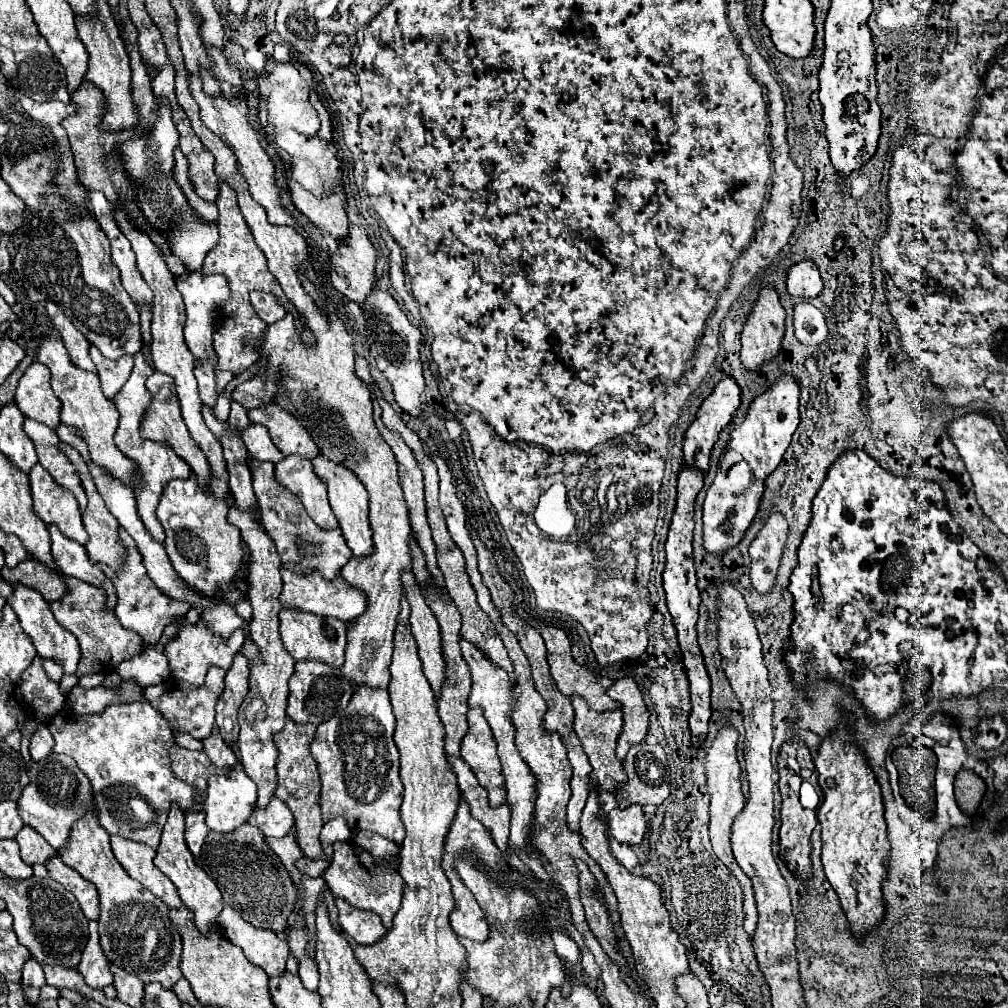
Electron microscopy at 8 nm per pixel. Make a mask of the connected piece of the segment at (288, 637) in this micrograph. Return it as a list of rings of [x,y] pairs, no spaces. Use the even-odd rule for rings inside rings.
[[[281,608],[279,612],[279,620],[281,620],[281,640],[283,646],[287,648],[287,652],[295,658],[295,660],[321,660],[327,662],[335,668],[339,668],[345,660],[343,660],[343,652],[345,652],[345,640],[347,640],[347,624],[329,616],[315,616],[311,612],[303,612],[299,608]]]

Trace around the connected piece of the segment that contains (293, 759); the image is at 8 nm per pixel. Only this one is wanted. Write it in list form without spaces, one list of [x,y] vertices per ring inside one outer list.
[[[287,718],[285,728],[273,736],[273,742],[279,750],[275,796],[281,798],[287,804],[287,808],[293,812],[295,828],[297,828],[297,844],[303,856],[307,858],[323,856],[323,846],[319,844],[319,832],[323,828],[323,818],[319,808],[321,782],[319,782],[319,770],[317,770],[315,758],[311,756],[311,750],[309,750],[313,736],[315,736],[313,724],[295,724],[291,718]]]

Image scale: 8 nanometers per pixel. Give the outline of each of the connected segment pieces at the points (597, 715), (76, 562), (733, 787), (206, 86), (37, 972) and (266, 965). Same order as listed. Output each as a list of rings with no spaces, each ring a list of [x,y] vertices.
[[[571,696],[571,704],[575,710],[575,724],[573,724],[573,732],[577,734],[589,764],[593,766],[591,774],[589,774],[589,782],[595,784],[599,790],[609,790],[613,792],[617,788],[619,782],[627,780],[627,774],[621,766],[621,762],[615,756],[615,746],[617,746],[617,738],[621,734],[621,726],[623,726],[623,712],[621,710],[609,710],[609,712],[595,712],[587,706],[587,702],[581,696]]]
[[[49,526],[49,534],[51,534],[51,554],[53,554],[55,564],[61,568],[61,572],[65,576],[73,576],[73,578],[79,578],[83,582],[103,588],[109,594],[107,608],[113,608],[117,600],[115,588],[111,580],[101,572],[101,568],[89,560],[85,546],[63,536],[63,532],[59,532],[59,528],[55,526]]]
[[[723,724],[719,728],[717,738],[713,740],[711,748],[707,750],[707,788],[711,794],[711,824],[709,824],[709,832],[711,832],[711,846],[713,852],[717,854],[717,858],[731,870],[731,874],[739,880],[741,890],[743,890],[743,912],[745,912],[745,920],[743,920],[743,928],[749,936],[753,936],[755,926],[757,926],[757,910],[755,910],[755,898],[753,898],[753,888],[751,888],[751,880],[743,874],[743,870],[737,866],[733,852],[731,852],[731,824],[735,820],[735,816],[739,816],[739,812],[745,808],[745,798],[741,794],[741,782],[739,782],[739,762],[735,756],[735,746],[737,746],[737,730],[729,724]]]
[[[199,68],[199,74],[203,76],[203,90],[207,92],[207,96],[221,96],[221,88],[211,76],[211,72],[207,68]]]
[[[35,958],[27,960],[25,966],[23,966],[23,986],[25,986],[25,988],[27,988],[27,986],[37,986],[37,988],[41,988],[43,984],[45,984],[45,974],[43,974],[41,964],[39,964]]]
[[[225,906],[219,914],[219,926],[223,928],[225,936],[245,952],[251,964],[263,968],[269,976],[281,976],[285,972],[285,962],[289,956],[285,938],[271,930],[253,928],[231,906]]]

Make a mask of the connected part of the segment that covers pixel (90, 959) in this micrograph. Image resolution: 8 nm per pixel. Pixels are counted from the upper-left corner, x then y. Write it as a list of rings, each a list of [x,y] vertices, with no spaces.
[[[89,922],[89,940],[83,948],[83,958],[79,964],[79,972],[83,974],[85,982],[91,988],[105,988],[113,984],[113,972],[111,962],[107,960],[97,932],[97,922]]]

